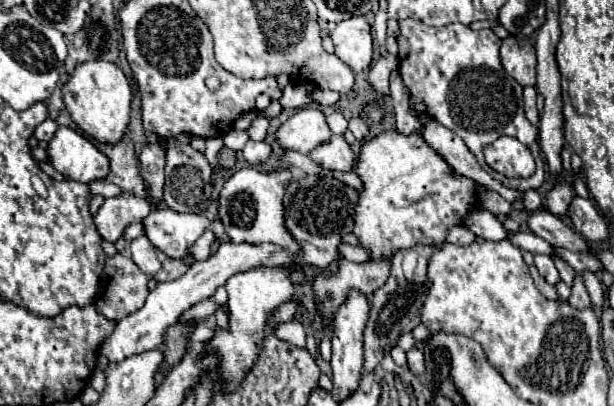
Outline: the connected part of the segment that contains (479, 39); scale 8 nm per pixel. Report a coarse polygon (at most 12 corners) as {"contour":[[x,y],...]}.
{"contour":[[400,21],[398,71],[484,169],[484,147],[516,137],[538,189],[538,127],[500,63],[492,29]]}

